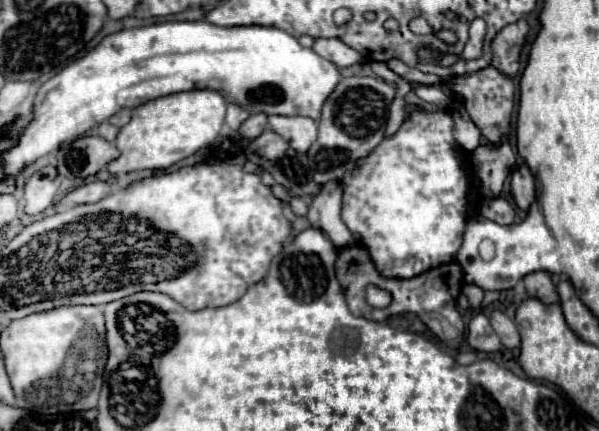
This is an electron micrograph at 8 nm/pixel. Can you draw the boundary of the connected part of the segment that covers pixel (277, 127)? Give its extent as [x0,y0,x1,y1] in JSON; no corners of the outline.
[268,115,316,153]

